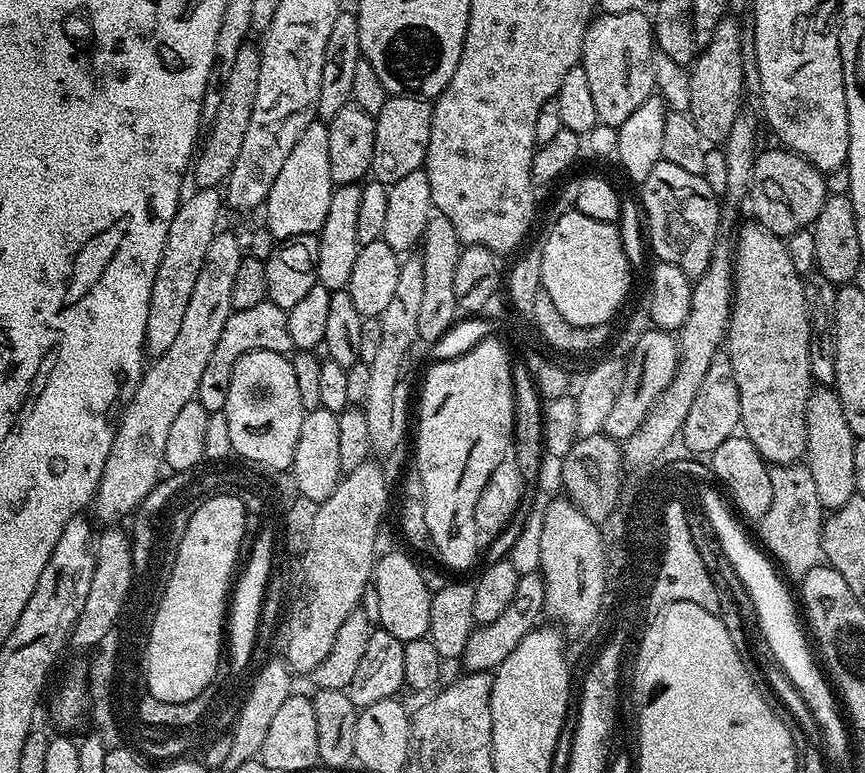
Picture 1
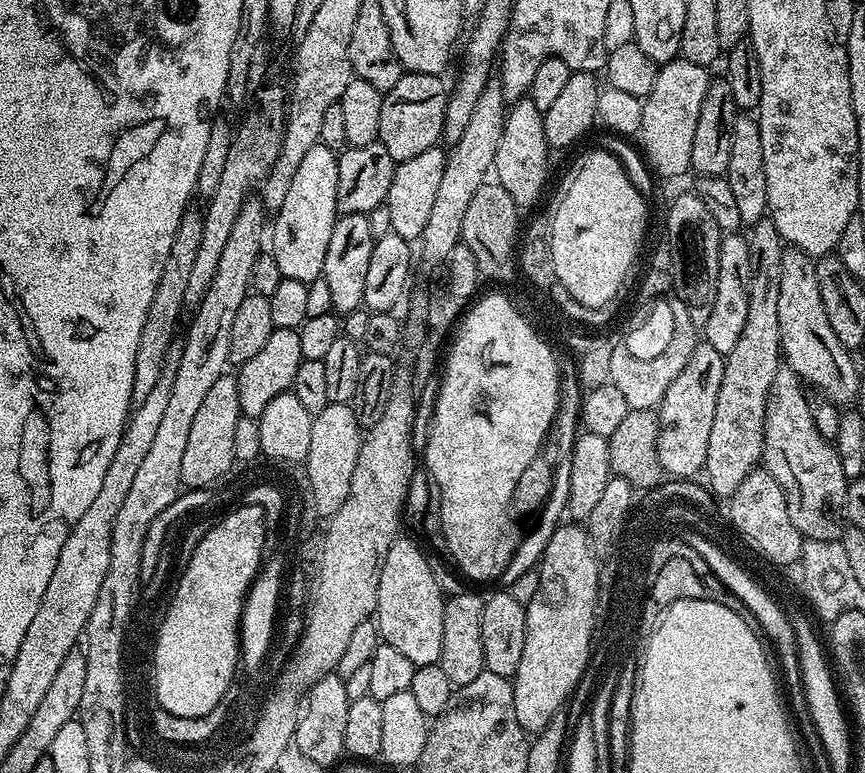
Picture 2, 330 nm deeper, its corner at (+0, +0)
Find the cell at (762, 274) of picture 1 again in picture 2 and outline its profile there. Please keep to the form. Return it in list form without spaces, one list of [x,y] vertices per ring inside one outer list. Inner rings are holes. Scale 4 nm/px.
[[[788,404],[785,408],[776,408],[776,406],[769,407],[768,413],[764,415],[764,426],[767,431],[764,434],[764,454],[762,457],[763,467],[768,471],[774,479],[778,482],[778,486],[782,486],[782,490],[786,494],[786,502],[790,510],[790,518],[794,522],[794,526],[800,531],[801,537],[808,540],[823,540],[825,542],[836,542],[841,539],[842,527],[840,528],[840,516],[842,520],[842,513],[845,511],[844,495],[848,492],[849,479],[844,475],[844,463],[840,460],[840,454],[829,441],[824,440],[822,434],[816,432],[815,426],[812,424],[812,416],[809,409],[803,404]]]

